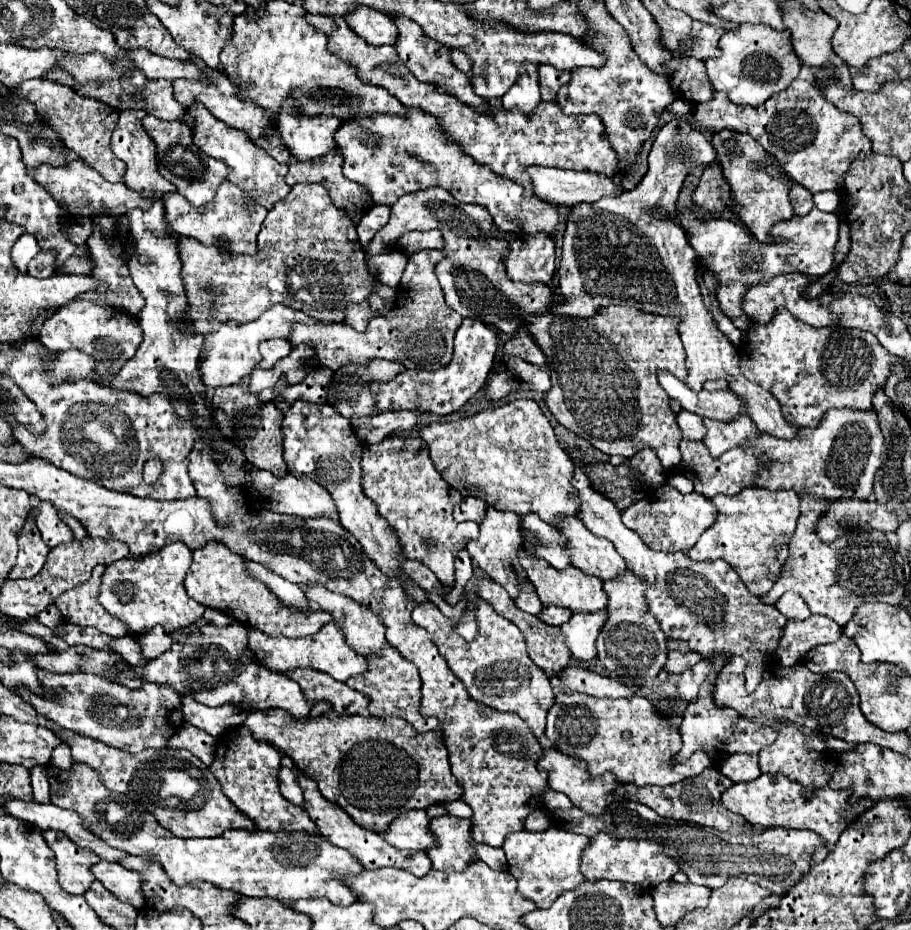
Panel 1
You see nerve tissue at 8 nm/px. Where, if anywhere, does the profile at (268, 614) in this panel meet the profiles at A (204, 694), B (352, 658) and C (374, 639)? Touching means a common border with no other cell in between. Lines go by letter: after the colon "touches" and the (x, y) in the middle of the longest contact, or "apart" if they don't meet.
A: touches (240, 623)
B: touches (286, 636)
C: touches (325, 611)

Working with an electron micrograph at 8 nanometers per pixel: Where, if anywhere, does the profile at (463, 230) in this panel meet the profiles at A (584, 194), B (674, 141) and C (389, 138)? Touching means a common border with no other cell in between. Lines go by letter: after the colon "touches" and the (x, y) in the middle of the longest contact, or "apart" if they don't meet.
A: apart
B: touches (638, 309)
C: touches (454, 197)

